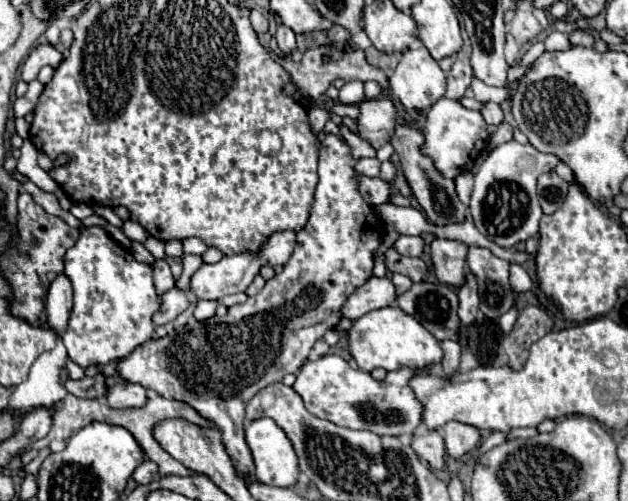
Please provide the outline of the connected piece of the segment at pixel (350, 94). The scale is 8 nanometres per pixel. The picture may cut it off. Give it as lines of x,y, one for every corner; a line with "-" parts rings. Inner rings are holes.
350,81
338,91
338,101
344,105
358,105
362,101
362,83

